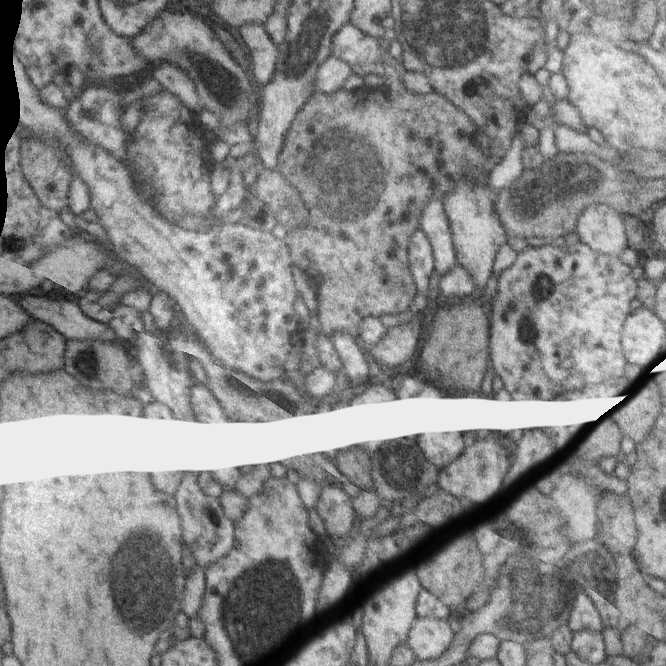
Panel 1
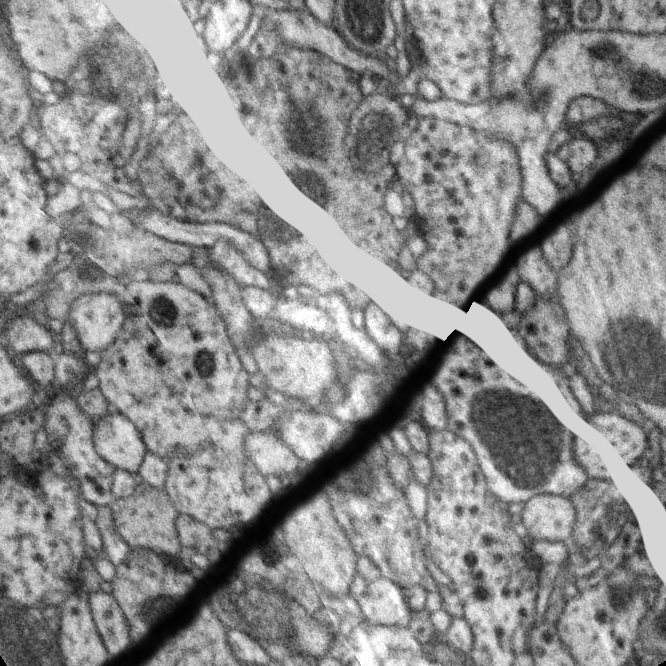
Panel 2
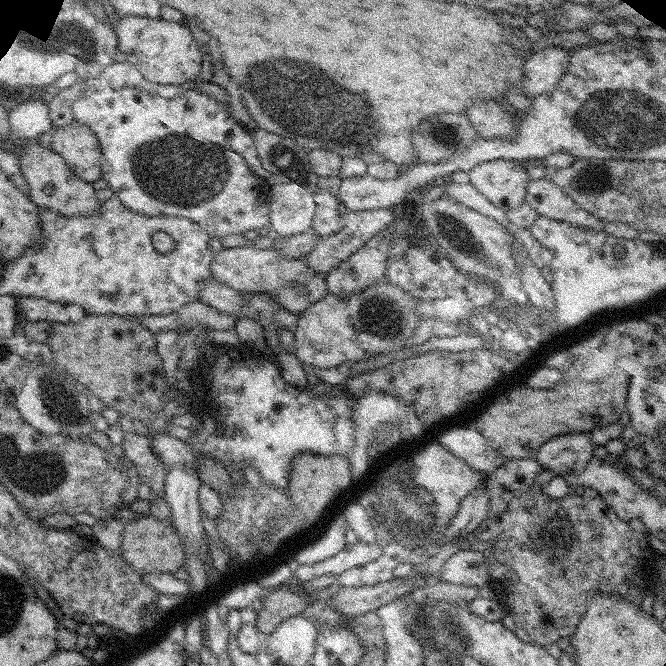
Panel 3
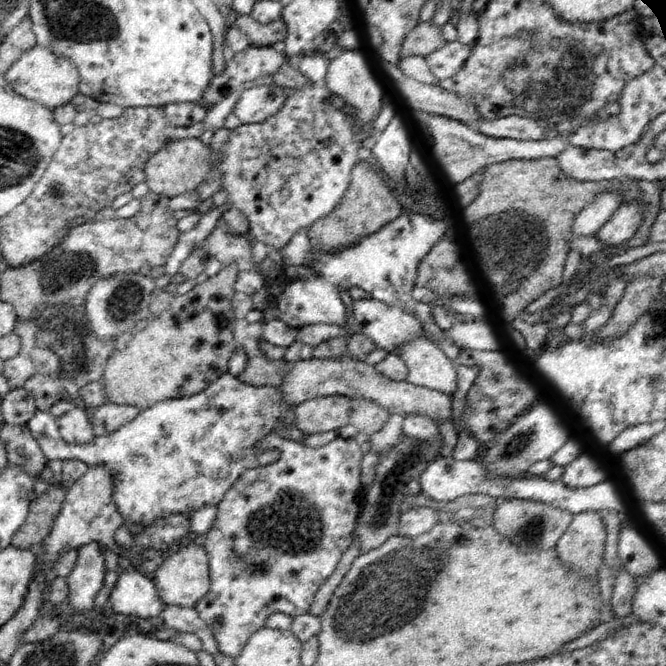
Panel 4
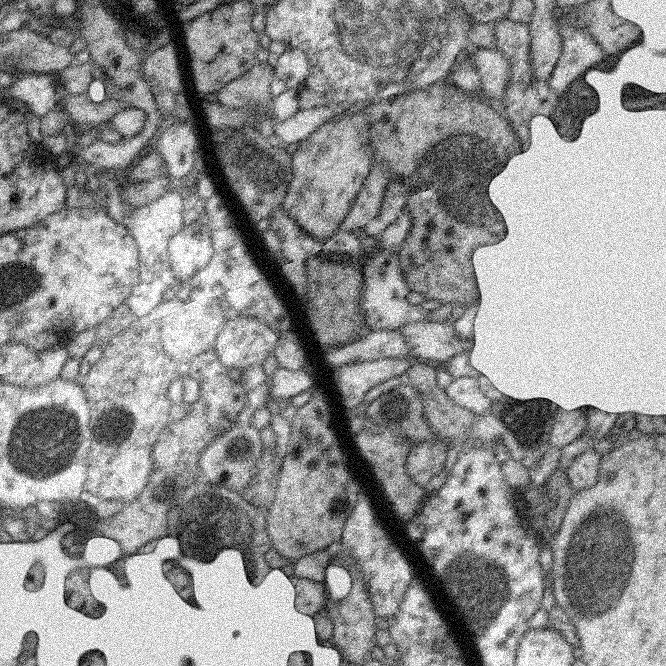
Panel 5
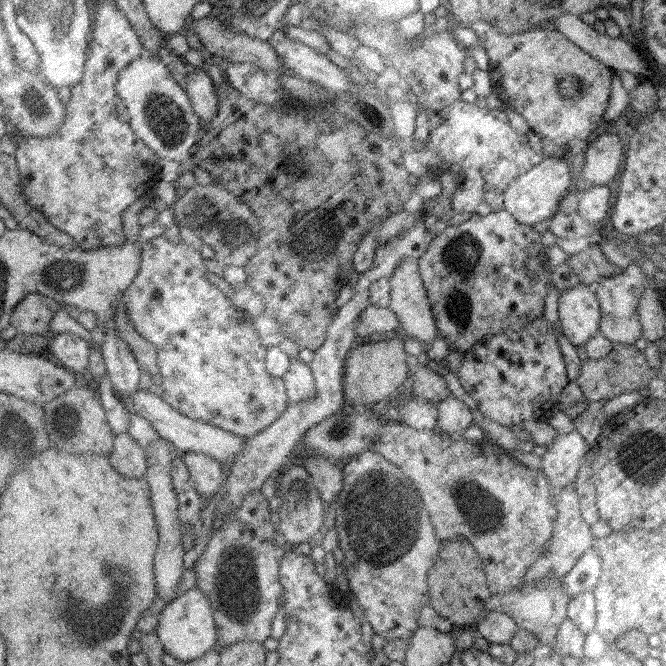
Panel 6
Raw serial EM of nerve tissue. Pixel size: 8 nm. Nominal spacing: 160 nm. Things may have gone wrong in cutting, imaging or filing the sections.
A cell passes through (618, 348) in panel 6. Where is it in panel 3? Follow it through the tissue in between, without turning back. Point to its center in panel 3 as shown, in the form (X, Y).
(147, 543)

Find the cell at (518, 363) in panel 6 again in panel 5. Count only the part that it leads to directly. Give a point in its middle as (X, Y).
(243, 342)

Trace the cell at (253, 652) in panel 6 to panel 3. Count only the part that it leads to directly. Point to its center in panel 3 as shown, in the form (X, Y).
(76, 143)

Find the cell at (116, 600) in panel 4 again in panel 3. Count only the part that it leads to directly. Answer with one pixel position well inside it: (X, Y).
(29, 119)

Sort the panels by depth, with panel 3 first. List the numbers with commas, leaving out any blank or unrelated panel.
3, 4, 5, 1, 2, 6

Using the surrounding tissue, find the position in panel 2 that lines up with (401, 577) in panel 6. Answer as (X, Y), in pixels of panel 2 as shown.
(368, 518)

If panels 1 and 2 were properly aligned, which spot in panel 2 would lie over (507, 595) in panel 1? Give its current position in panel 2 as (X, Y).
(302, 617)

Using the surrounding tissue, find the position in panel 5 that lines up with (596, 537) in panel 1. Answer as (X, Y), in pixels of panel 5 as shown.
(195, 463)

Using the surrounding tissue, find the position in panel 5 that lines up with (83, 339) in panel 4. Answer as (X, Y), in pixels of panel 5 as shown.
(235, 522)

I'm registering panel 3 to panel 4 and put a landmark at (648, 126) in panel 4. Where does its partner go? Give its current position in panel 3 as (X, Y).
(634, 464)

